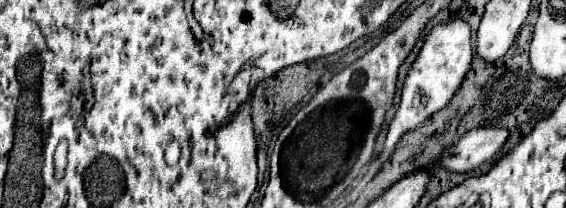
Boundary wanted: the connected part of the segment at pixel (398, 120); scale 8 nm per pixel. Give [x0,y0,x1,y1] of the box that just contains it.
[373,19,473,169]

